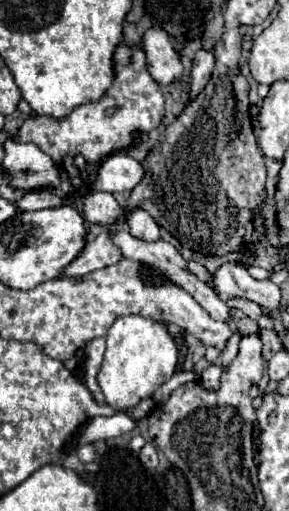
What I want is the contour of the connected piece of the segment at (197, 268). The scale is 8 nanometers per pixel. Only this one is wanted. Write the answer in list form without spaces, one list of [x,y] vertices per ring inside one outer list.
[[[192,258],[187,259],[186,261],[186,264],[188,264],[188,270],[192,270],[192,274],[196,274],[202,282],[212,284],[212,282],[210,282],[210,274],[208,274],[208,270],[206,270],[200,262],[196,262],[196,260],[192,260]]]

